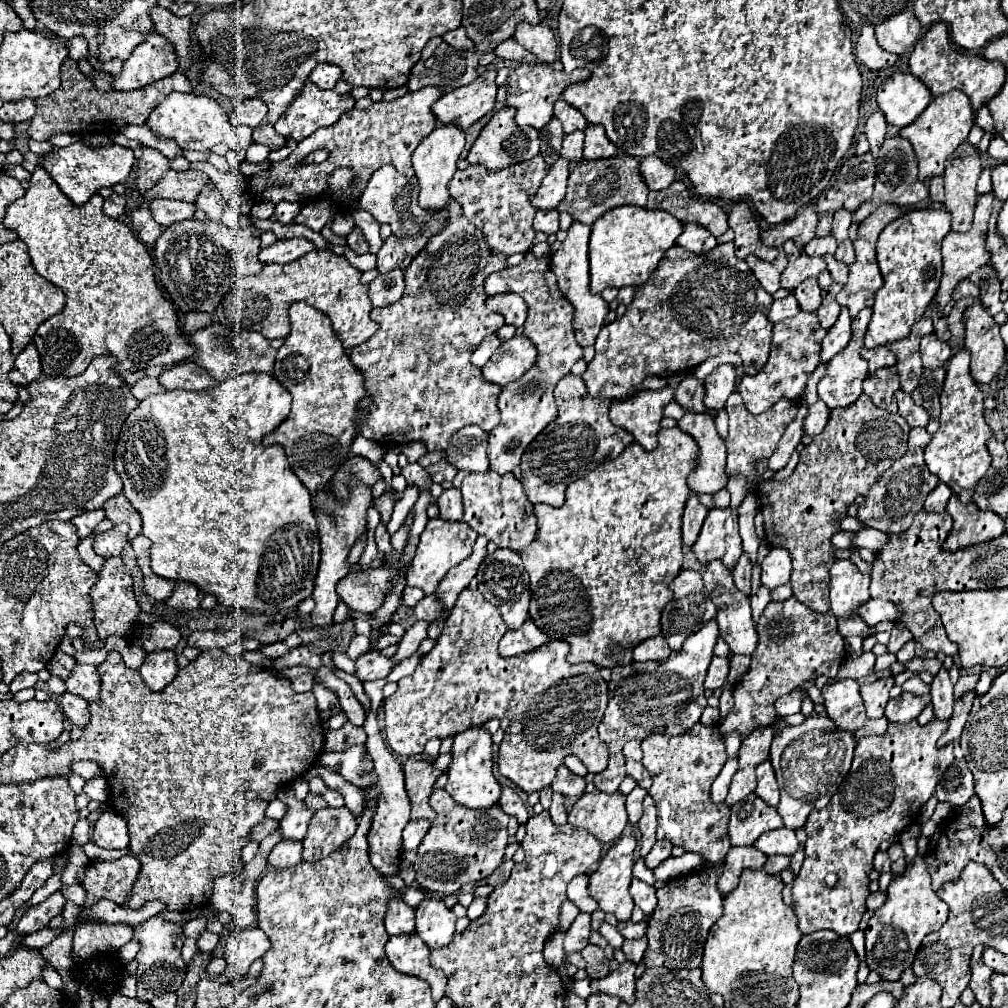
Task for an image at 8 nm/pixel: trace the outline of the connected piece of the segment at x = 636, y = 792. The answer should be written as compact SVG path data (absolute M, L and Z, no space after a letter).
M634 787L630 793L628 793L628 797L626 797L626 811L628 811L628 821L634 825L634 823L638 823L638 819L642 817L642 801L644 801L644 797L646 797L646 789L642 789L642 787Z

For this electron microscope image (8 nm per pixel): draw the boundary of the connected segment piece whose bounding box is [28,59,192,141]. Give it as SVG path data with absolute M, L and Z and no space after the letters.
M66 59L62 63L62 75L60 75L62 83L58 87L58 91L36 99L36 115L30 119L30 127L28 127L28 135L36 141L48 141L52 135L58 133L76 134L78 137L86 137L90 133L116 133L120 131L124 125L130 123L144 123L148 119L148 115L154 111L154 107L172 91L180 91L180 93L192 93L192 85L190 81L182 75L182 73L174 73L166 79L160 79L152 85L146 85L142 89L134 89L134 91L110 91L110 93L102 93L98 91L90 77L86 77L80 69L78 63L72 59Z

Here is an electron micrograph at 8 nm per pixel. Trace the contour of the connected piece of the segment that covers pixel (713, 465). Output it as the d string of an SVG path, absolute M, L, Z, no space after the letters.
M686 409L684 417L678 421L678 427L692 435L700 447L698 469L690 475L688 483L694 493L716 493L724 489L728 477L724 473L726 465L726 441L718 435L714 417L704 413L694 413Z

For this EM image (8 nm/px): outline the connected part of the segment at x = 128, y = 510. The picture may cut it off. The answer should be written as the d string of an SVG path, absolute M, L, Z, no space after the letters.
M120 493L120 495L114 495L110 497L104 507L106 511L106 519L110 519L114 525L116 523L128 523L130 525L130 533L128 533L128 541L132 541L140 529L142 529L142 521L140 521L140 515L138 511L130 505L130 501Z

